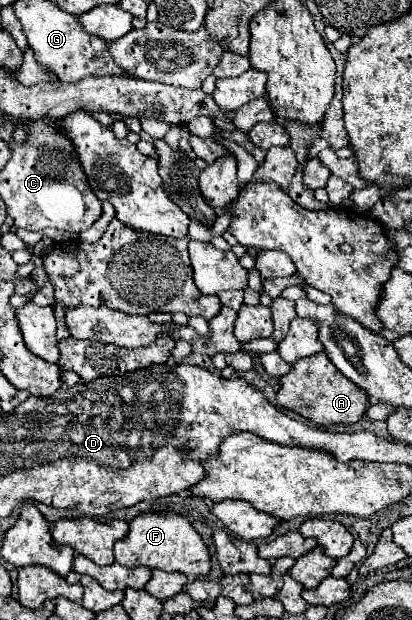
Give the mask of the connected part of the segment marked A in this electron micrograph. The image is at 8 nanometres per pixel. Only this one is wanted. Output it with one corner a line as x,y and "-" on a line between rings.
318,352
310,358
302,358
292,364
290,372
280,378
276,402
280,408
294,410
298,416
318,426
354,424
364,418
364,412
368,408
368,398
364,390
356,388
348,378
340,376
340,372
336,372
336,366
328,360
326,352

